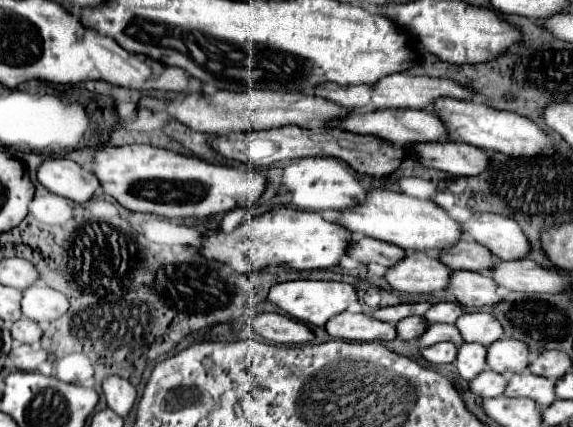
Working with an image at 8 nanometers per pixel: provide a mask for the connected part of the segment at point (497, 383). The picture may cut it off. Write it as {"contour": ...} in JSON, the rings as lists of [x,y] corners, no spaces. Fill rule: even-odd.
{"contour":[[[484,371],[470,381],[470,389],[480,397],[500,397],[506,391],[508,379],[494,371]]]}

